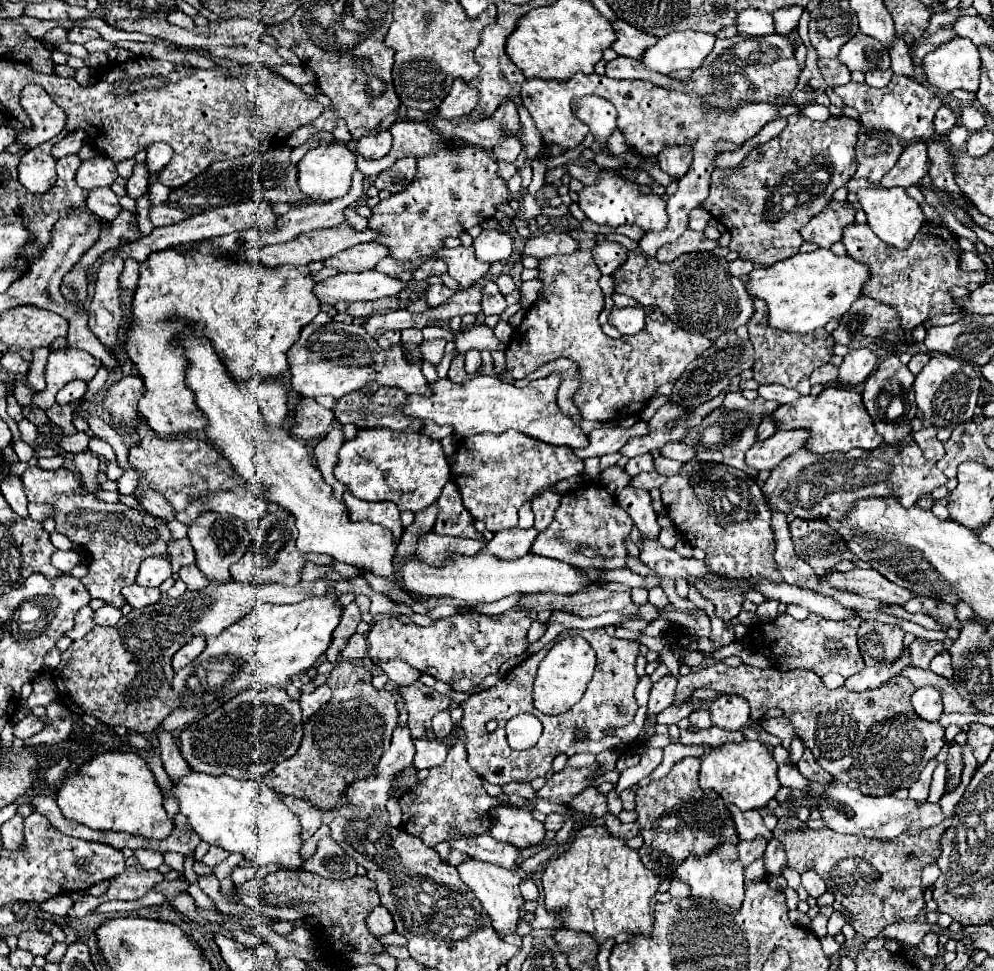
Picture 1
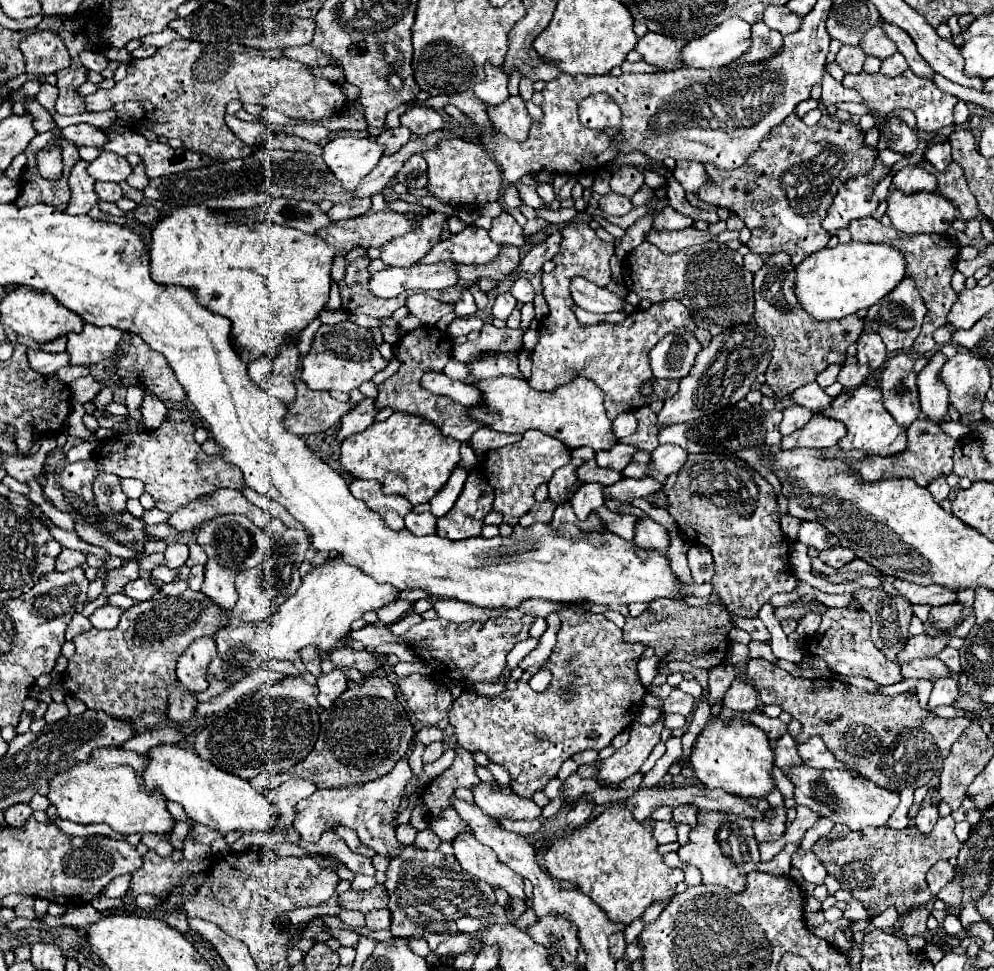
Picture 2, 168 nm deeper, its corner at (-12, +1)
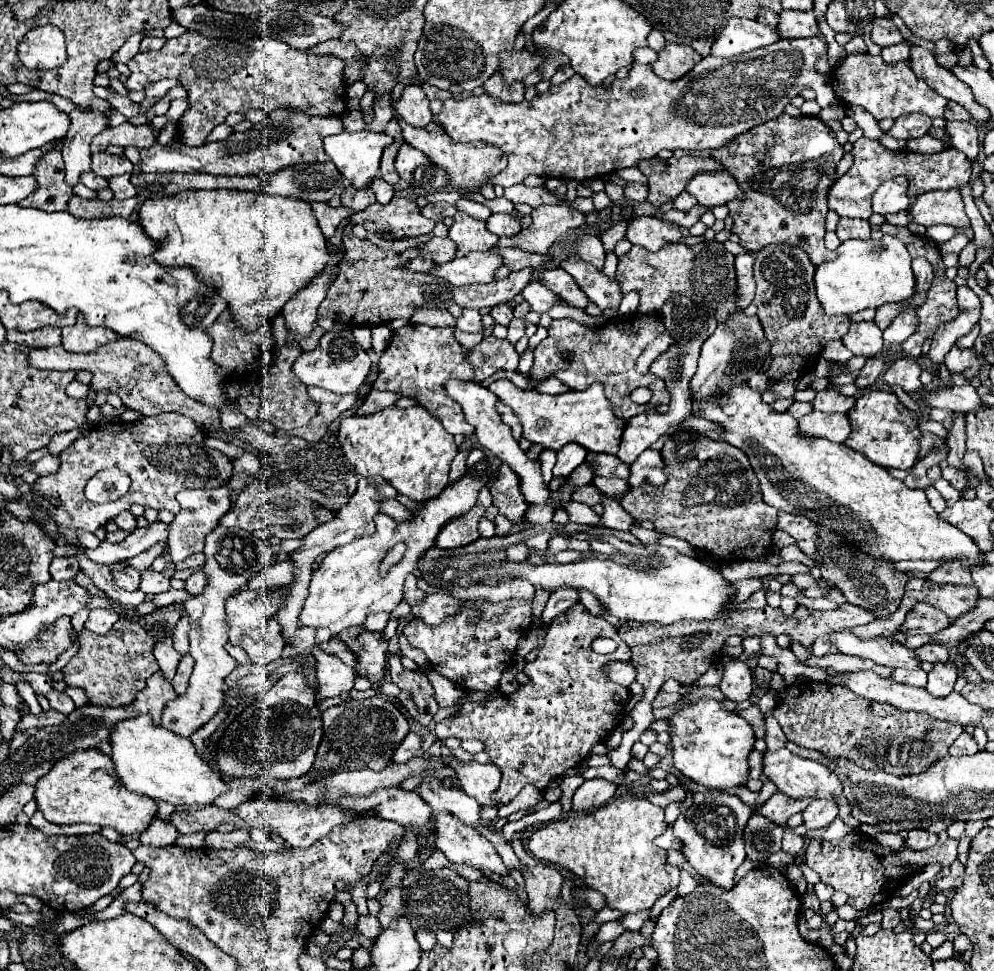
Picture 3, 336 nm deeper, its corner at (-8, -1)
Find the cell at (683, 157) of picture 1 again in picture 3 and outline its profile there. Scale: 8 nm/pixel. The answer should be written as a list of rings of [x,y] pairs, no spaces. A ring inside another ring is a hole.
[[[720,172],[720,174],[696,174],[692,182],[688,182],[686,192],[696,196],[696,200],[708,208],[714,206],[724,206],[730,200],[740,200],[742,188],[734,180],[730,172]]]

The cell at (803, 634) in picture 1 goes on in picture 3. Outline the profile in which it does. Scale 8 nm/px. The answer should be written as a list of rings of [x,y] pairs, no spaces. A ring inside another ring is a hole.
[[[898,668],[894,670],[892,678],[896,682],[902,682],[902,684],[908,684],[908,686],[918,686],[918,688],[926,688],[926,672],[922,668],[916,668],[916,670],[906,670],[906,668]]]

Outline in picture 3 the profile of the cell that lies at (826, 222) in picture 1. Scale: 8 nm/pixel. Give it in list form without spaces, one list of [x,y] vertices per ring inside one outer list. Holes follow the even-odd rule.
[[[860,138],[854,142],[852,156],[854,156],[852,168],[830,188],[830,194],[828,194],[828,206],[836,210],[838,216],[848,216],[848,218],[868,220],[872,216],[874,190],[880,186],[880,182],[890,180],[894,176],[908,178],[906,194],[910,198],[916,198],[918,194],[924,194],[930,190],[960,188],[972,176],[972,160],[968,160],[964,152],[954,148],[946,148],[938,154],[918,154],[910,150],[888,150],[878,140]]]

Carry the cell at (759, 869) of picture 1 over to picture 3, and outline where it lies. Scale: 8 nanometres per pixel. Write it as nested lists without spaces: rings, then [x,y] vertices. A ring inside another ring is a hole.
[[[754,812],[744,828],[746,856],[752,862],[762,862],[776,854],[782,846],[782,826],[768,820],[766,816]]]

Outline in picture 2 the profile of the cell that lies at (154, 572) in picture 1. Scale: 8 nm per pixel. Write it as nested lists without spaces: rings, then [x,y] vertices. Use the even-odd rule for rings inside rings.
[[[170,544],[164,552],[164,566],[170,570],[180,568],[188,558],[188,546],[186,544]]]

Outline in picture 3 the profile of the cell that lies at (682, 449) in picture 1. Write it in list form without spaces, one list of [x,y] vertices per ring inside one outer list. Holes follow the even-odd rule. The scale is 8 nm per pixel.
[[[644,450],[634,464],[630,464],[630,476],[628,486],[642,486],[642,484],[654,484],[660,486],[664,482],[664,466],[660,462],[660,452]]]

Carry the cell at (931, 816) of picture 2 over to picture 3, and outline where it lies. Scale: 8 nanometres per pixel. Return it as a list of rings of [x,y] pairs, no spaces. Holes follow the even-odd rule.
[[[912,830],[908,832],[908,838],[906,838],[906,844],[912,850],[926,850],[926,848],[932,848],[936,842],[938,842],[938,836],[928,834],[924,830]]]

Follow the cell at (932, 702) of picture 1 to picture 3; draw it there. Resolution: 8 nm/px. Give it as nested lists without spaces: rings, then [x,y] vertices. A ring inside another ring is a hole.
[[[936,662],[932,670],[928,672],[928,686],[926,690],[932,696],[948,696],[954,688],[954,682],[958,678],[958,670],[954,662]]]

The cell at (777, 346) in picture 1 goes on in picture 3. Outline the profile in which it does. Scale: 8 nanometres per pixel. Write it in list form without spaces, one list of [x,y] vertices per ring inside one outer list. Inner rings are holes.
[[[770,244],[756,252],[754,278],[756,278],[756,298],[758,318],[772,344],[772,364],[768,368],[768,378],[772,382],[798,380],[812,370],[814,360],[820,356],[828,340],[842,338],[848,332],[850,320],[846,316],[828,316],[816,296],[814,286],[816,266],[810,262],[808,254],[790,244]]]

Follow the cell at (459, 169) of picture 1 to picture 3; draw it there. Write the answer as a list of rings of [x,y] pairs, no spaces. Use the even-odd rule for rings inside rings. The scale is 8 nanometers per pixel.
[[[396,114],[396,120],[398,124],[402,126],[402,134],[404,134],[404,140],[414,146],[416,150],[428,154],[428,158],[432,158],[432,162],[436,162],[438,166],[444,166],[448,170],[448,174],[452,174],[452,188],[480,188],[482,184],[488,184],[490,178],[494,178],[498,172],[502,172],[508,164],[508,158],[506,154],[494,146],[494,144],[488,144],[488,142],[468,142],[468,144],[454,144],[442,130],[442,126],[432,120],[428,126],[424,128],[416,128],[416,126],[410,126],[406,124],[398,114]]]

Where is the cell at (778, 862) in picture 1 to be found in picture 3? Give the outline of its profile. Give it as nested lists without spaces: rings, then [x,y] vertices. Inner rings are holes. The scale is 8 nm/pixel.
[[[812,800],[810,806],[804,810],[804,826],[808,830],[826,828],[838,816],[838,802],[836,800]]]

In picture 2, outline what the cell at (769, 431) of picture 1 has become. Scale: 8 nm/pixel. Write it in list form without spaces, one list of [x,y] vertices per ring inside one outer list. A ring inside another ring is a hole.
[[[802,406],[786,408],[786,410],[784,410],[784,420],[780,422],[780,434],[786,436],[786,434],[796,432],[796,430],[802,428],[810,418],[812,418],[812,412],[806,410],[806,408],[802,408]]]

